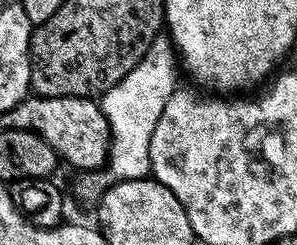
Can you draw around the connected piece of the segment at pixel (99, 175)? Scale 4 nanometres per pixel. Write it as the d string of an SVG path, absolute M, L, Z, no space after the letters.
M158 34L155 42L143 54L143 58L111 90L100 97L99 103L109 123L111 143L109 159L104 170L82 175L77 184L77 196L81 200L96 202L100 200L111 182L118 180L144 180L150 175L149 151L151 136L155 134L155 125L159 123L159 114L163 114L163 106L167 106L167 98L178 87L179 57L168 35Z

